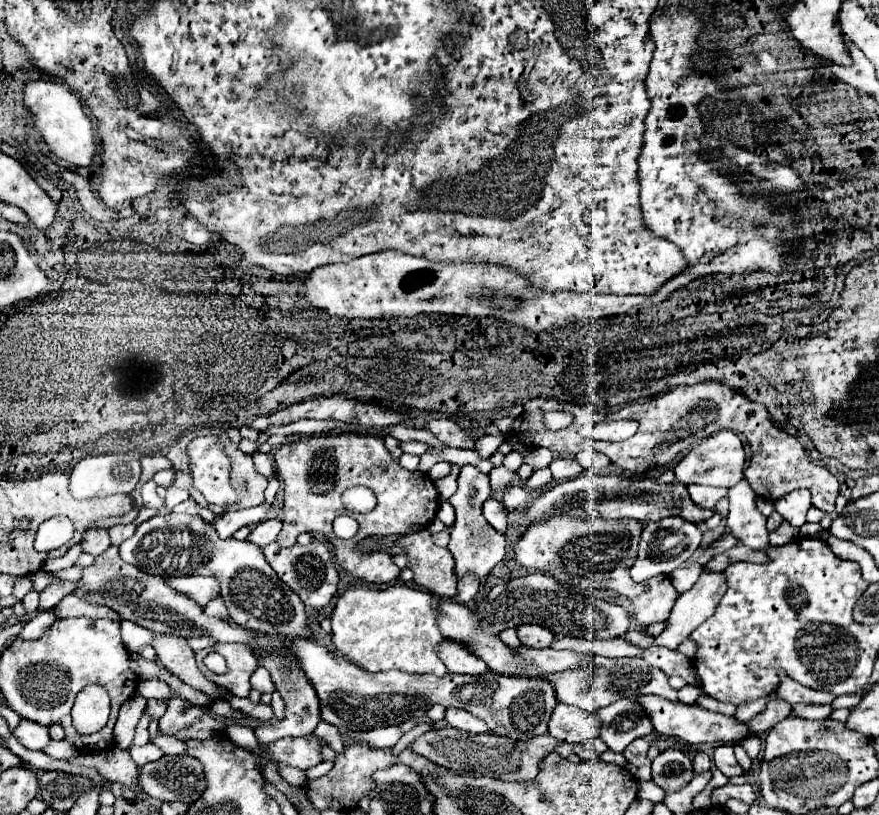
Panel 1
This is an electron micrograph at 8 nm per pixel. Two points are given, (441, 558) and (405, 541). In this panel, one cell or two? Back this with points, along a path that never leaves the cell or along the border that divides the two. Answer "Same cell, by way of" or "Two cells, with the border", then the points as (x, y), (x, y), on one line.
Same cell, by way of (417, 539)

